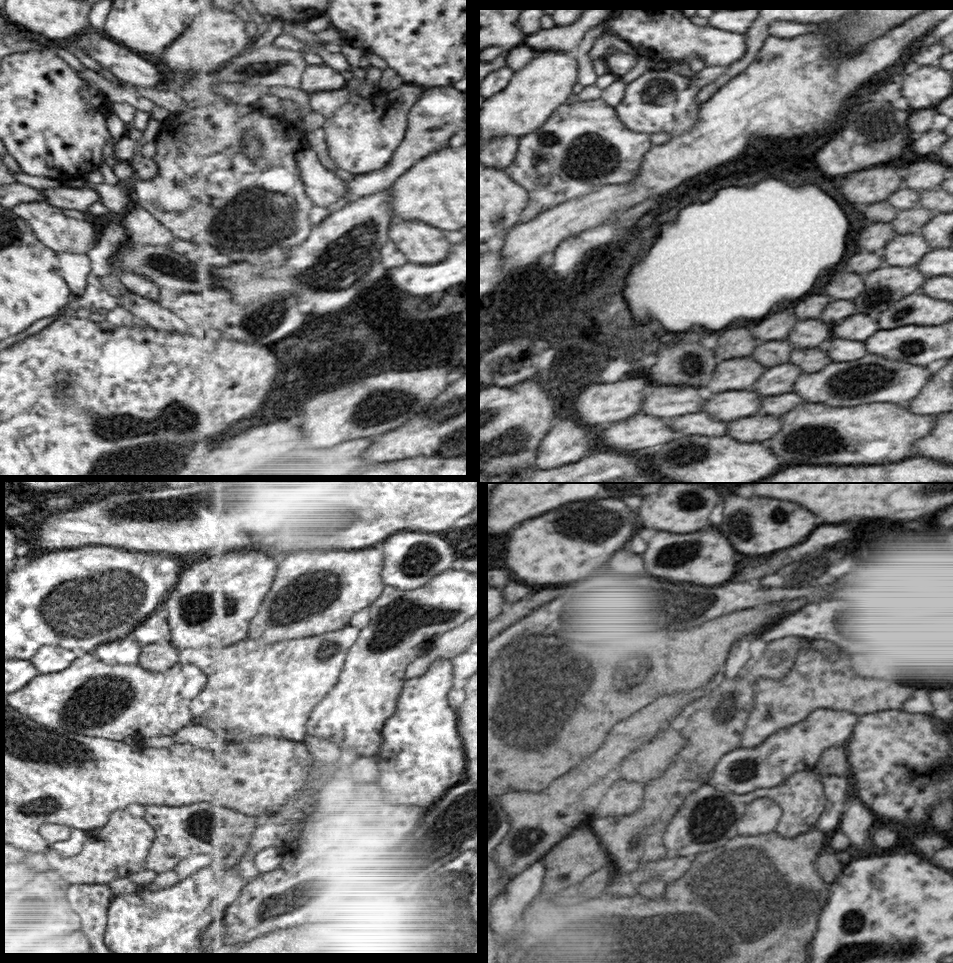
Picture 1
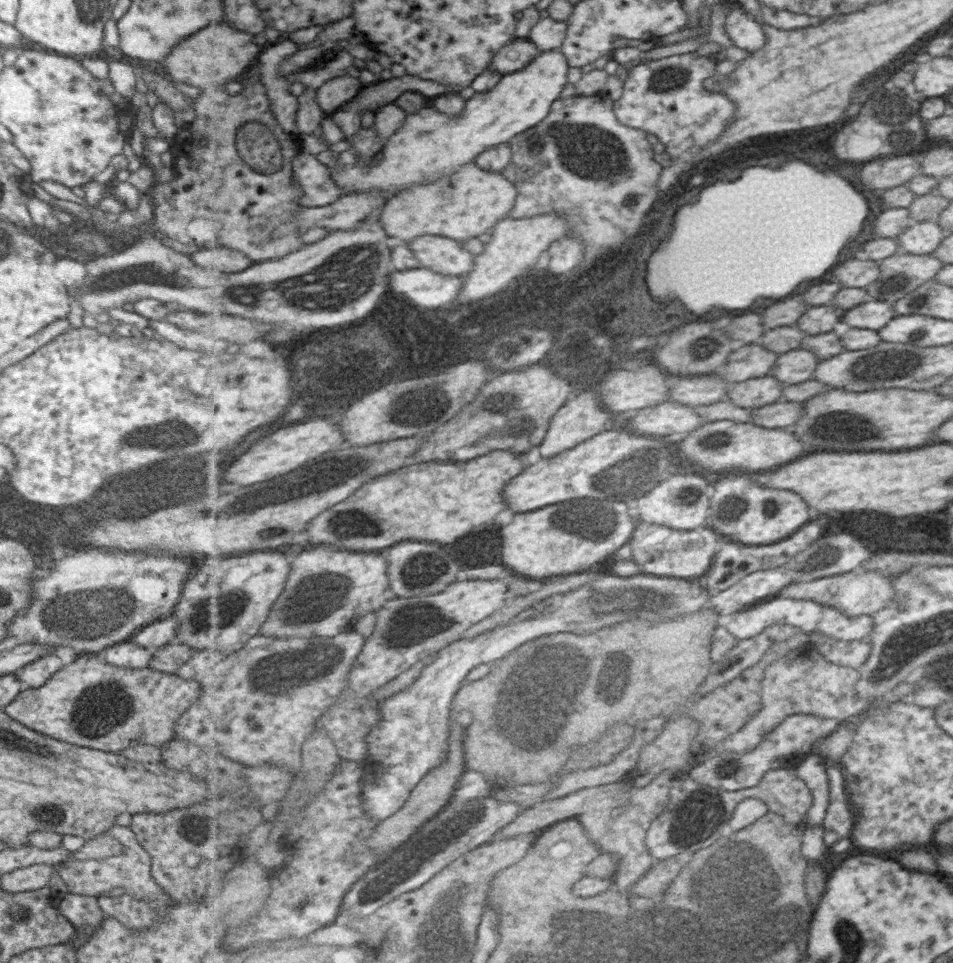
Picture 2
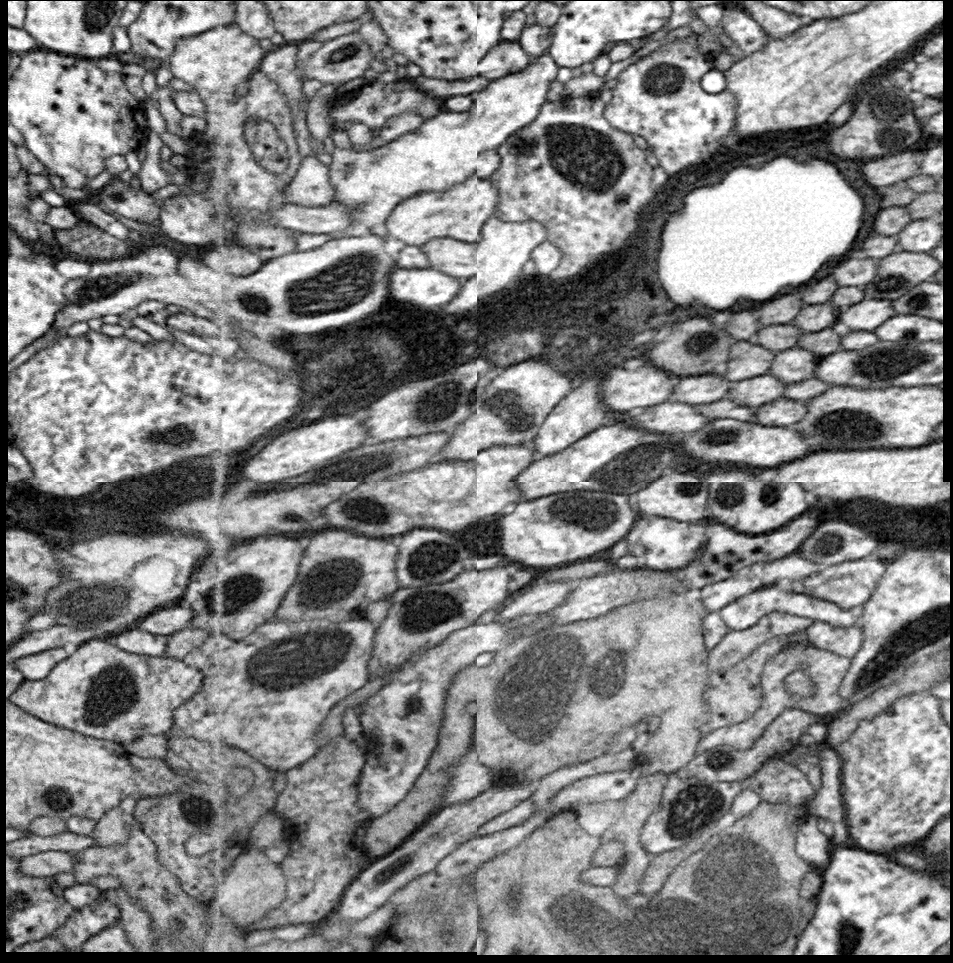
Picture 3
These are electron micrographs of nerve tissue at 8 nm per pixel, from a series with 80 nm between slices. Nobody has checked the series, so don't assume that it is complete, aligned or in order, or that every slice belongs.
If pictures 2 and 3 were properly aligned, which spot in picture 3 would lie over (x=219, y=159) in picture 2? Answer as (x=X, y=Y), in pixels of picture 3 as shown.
(x=226, y=160)

